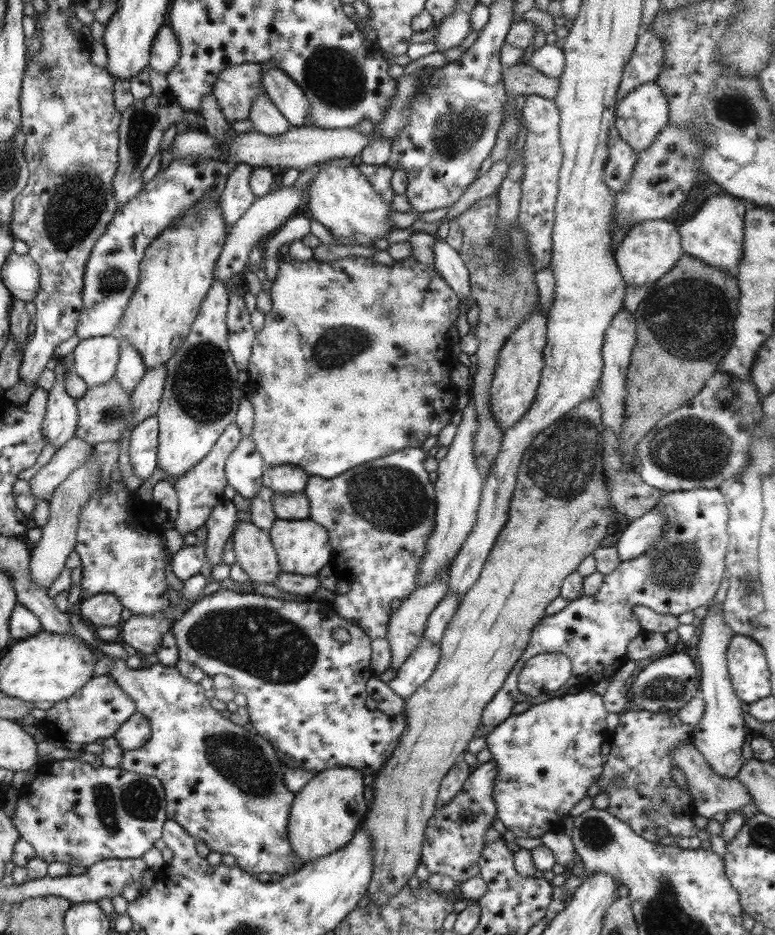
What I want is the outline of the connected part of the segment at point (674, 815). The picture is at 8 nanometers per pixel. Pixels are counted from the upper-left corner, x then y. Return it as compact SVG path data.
M640 709L621 712L617 727L607 738L610 749L604 759L603 770L596 780L597 786L599 786L598 792L603 792L609 798L606 810L611 816L615 816L627 824L635 834L649 842L655 843L659 840L659 836L656 834L656 828L659 827L665 828L669 836L673 837L689 838L689 836L697 834L698 828L691 821L695 815L692 797L689 795L688 789L679 789L671 779L671 768L675 766L671 750L677 744L692 742L693 734L694 726L681 723L679 717L672 711L655 714L655 712Z

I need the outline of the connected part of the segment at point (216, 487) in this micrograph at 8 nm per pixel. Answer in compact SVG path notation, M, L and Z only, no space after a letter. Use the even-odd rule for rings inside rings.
M234 422L229 424L221 432L209 453L198 464L195 464L190 470L173 481L176 498L178 499L178 516L172 528L181 537L185 534L194 534L197 528L204 526L211 509L223 499L223 487L226 485L224 465L231 451L237 446L240 437L241 433L237 425Z

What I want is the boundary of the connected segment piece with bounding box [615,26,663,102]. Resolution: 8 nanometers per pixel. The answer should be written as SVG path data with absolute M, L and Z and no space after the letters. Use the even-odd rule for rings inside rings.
M648 26L637 38L631 57L625 62L615 94L617 102L636 86L655 80L663 65L662 53L662 41L654 36L651 27Z

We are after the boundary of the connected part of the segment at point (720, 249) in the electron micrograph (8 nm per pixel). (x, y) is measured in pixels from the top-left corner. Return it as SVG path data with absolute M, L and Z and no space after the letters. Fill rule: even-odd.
M711 194L699 209L687 221L678 226L681 236L681 248L706 266L725 271L736 276L736 267L743 255L743 221L745 221L745 206L742 200L735 200L733 195Z

